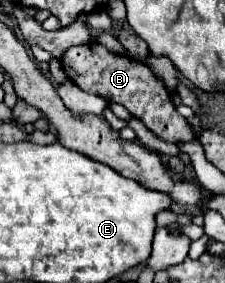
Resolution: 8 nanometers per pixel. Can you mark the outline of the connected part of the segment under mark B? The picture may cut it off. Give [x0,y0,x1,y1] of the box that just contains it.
[61,43,195,143]

